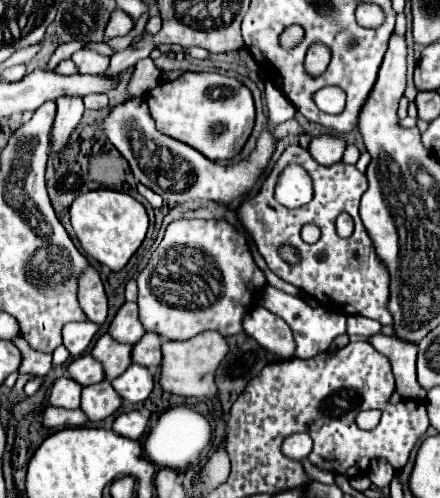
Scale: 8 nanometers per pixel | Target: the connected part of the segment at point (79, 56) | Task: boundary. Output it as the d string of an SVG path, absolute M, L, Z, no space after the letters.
M78 50L72 54L72 62L78 68L78 74L102 74L108 68L110 58L100 56L92 50Z

